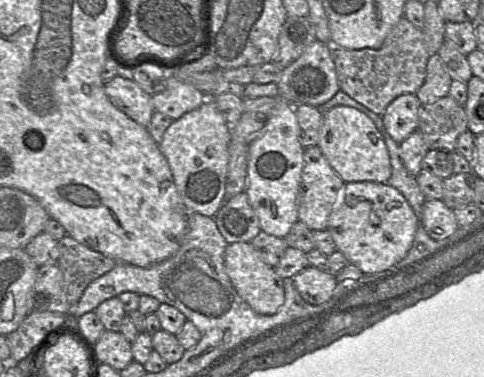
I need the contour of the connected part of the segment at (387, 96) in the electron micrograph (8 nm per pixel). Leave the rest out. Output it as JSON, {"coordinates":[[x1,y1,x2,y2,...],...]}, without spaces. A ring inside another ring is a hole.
{"coordinates":[[402,17,379,48,346,49,330,44,340,89,371,111,383,116,388,105,403,94,416,94,423,85,430,57,424,33]]}

